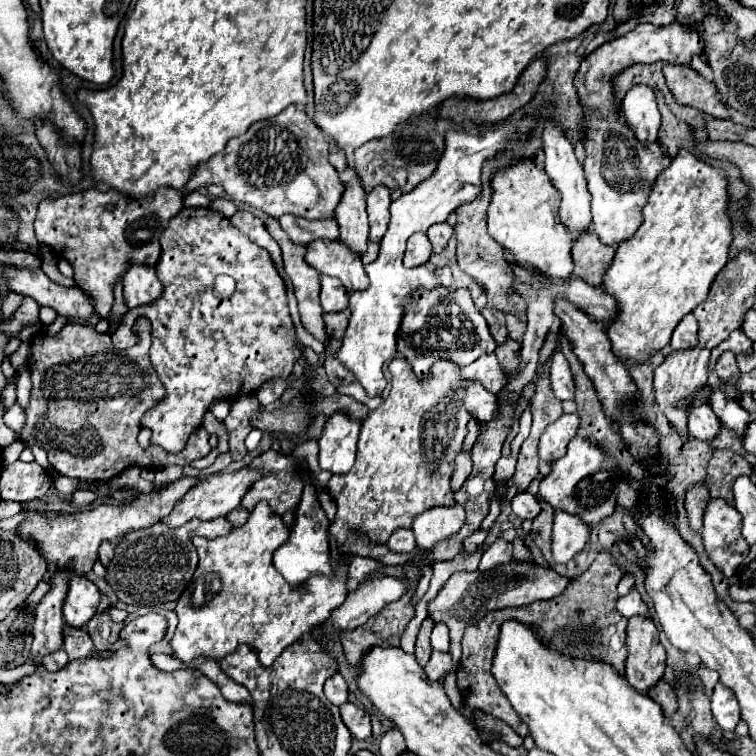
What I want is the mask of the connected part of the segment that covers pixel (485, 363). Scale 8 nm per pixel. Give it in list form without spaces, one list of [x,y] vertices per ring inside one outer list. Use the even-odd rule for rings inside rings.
[[[494,352],[490,354],[484,354],[478,360],[468,365],[467,368],[461,369],[461,376],[464,379],[477,379],[490,393],[497,395],[502,386],[507,383],[506,375],[500,368],[500,364],[497,360]]]

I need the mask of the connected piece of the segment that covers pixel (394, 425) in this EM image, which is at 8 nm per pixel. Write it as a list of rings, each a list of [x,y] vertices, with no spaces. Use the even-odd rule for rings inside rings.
[[[394,358],[390,362],[392,374],[392,390],[388,398],[370,412],[370,416],[362,422],[360,438],[358,438],[358,456],[348,474],[330,478],[330,496],[334,498],[338,512],[334,522],[328,528],[330,538],[336,540],[336,546],[342,546],[346,538],[354,532],[368,536],[376,544],[386,544],[396,528],[410,528],[412,520],[436,506],[454,506],[454,492],[450,488],[452,468],[456,454],[462,448],[466,438],[466,424],[470,420],[468,410],[464,408],[464,388],[460,378],[460,368],[448,360],[440,360],[432,366],[434,380],[428,384],[418,382],[412,368],[404,358]]]

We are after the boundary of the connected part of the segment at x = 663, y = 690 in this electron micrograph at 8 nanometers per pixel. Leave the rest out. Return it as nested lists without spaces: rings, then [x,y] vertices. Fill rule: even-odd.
[[[660,680],[654,688],[650,688],[648,696],[658,702],[662,706],[662,712],[664,712],[664,718],[672,718],[678,704],[676,704],[676,694],[672,690],[672,686],[666,682],[666,680]]]

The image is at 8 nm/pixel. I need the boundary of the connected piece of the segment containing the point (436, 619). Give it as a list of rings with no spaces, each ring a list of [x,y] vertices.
[[[506,562],[500,564],[488,572],[454,572],[448,582],[440,588],[438,596],[428,602],[428,618],[434,624],[446,624],[450,630],[450,654],[456,658],[458,664],[460,658],[460,642],[464,636],[464,628],[470,624],[476,624],[480,618],[484,618],[492,610],[508,608],[508,606],[526,606],[534,600],[550,600],[558,596],[568,584],[568,578],[556,574],[550,568],[542,568],[536,562]]]

